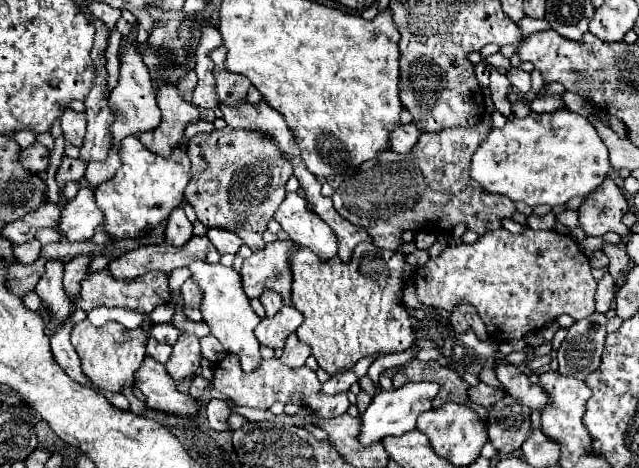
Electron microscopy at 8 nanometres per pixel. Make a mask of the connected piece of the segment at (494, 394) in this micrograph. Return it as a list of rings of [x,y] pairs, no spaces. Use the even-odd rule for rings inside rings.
[[[483,382],[469,388],[469,400],[475,402],[475,404],[481,404],[481,406],[487,406],[487,408],[491,404],[495,404],[497,400],[501,400],[503,396],[505,396],[503,388],[495,388],[495,386],[489,386],[489,384],[483,384]]]

